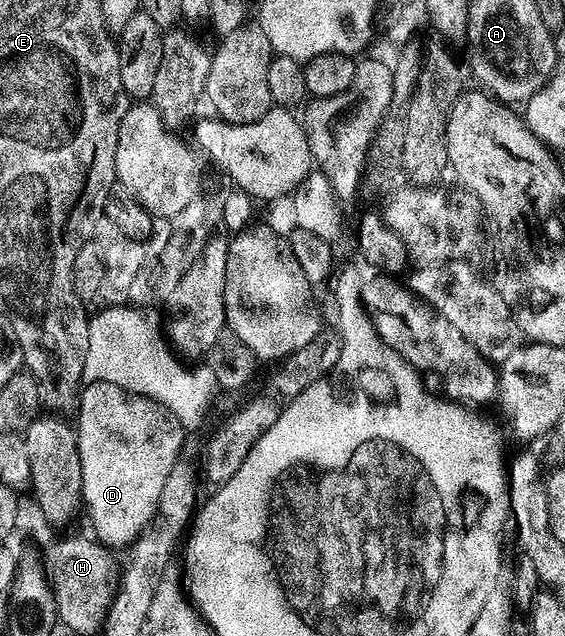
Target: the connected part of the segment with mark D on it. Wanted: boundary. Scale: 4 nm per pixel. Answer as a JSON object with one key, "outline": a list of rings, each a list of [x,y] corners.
{"outline":[[[95,382],[82,387],[81,407],[75,413],[76,420],[75,431],[83,470],[81,498],[84,511],[89,511],[89,520],[97,531],[96,539],[113,550],[118,550],[124,544],[132,545],[158,515],[163,484],[182,455],[181,443],[186,433],[162,404],[156,404],[139,394],[131,394],[111,382]]]}

